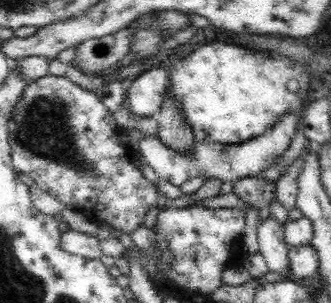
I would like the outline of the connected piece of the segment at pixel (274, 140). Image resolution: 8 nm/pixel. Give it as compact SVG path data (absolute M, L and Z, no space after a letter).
M300 105L298 109L290 111L284 115L272 128L269 128L262 135L250 138L248 141L237 144L224 144L216 141L200 142L195 140L189 150L176 152L172 147L164 144L156 135L144 134L139 141L138 152L142 156L143 163L148 165L161 181L166 181L180 187L182 183L200 177L203 181L213 179L214 181L231 181L244 179L246 177L256 177L262 175L266 169L270 169L275 161L288 149L290 140L296 132L296 121L299 118Z

